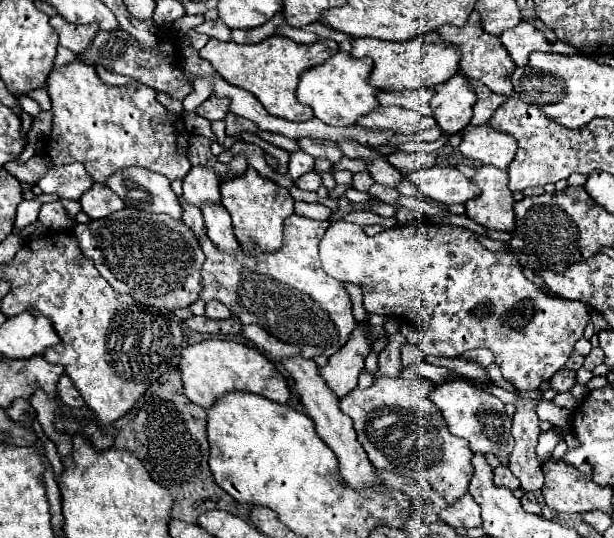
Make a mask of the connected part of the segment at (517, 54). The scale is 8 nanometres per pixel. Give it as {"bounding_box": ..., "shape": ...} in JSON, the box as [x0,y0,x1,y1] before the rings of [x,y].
{"bounding_box":[501,21,579,65],"shape":[[[521,21],[521,25],[505,31],[501,35],[501,43],[509,51],[515,65],[527,65],[529,53],[533,53],[533,51],[551,51],[551,53],[565,53],[565,55],[579,53],[577,49],[573,49],[573,45],[567,45],[563,41],[549,43],[539,29],[535,29],[531,23],[525,23],[525,21]]]}

